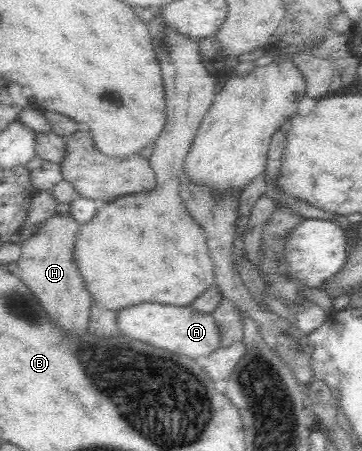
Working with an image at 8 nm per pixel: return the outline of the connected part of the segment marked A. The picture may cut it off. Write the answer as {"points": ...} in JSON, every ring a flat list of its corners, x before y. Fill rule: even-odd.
{"points":[[217,285,210,286,199,299,189,306,175,306,143,302,118,311,118,332,169,352,179,352,192,359,202,359,221,347,221,329,212,316,213,310,223,302,223,293]]}

